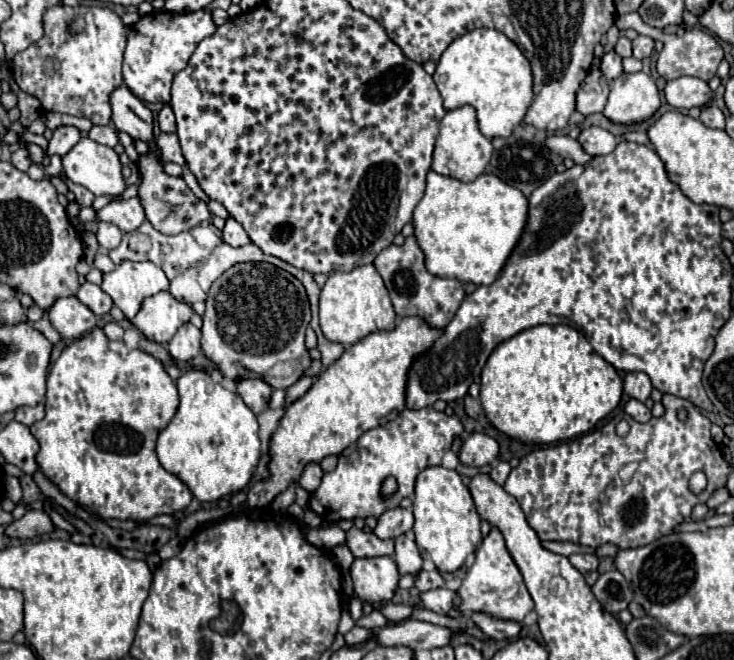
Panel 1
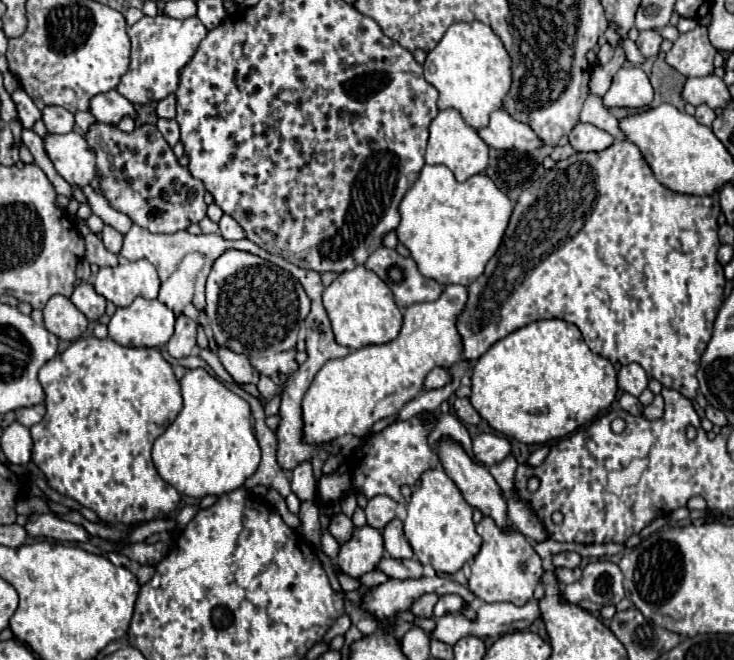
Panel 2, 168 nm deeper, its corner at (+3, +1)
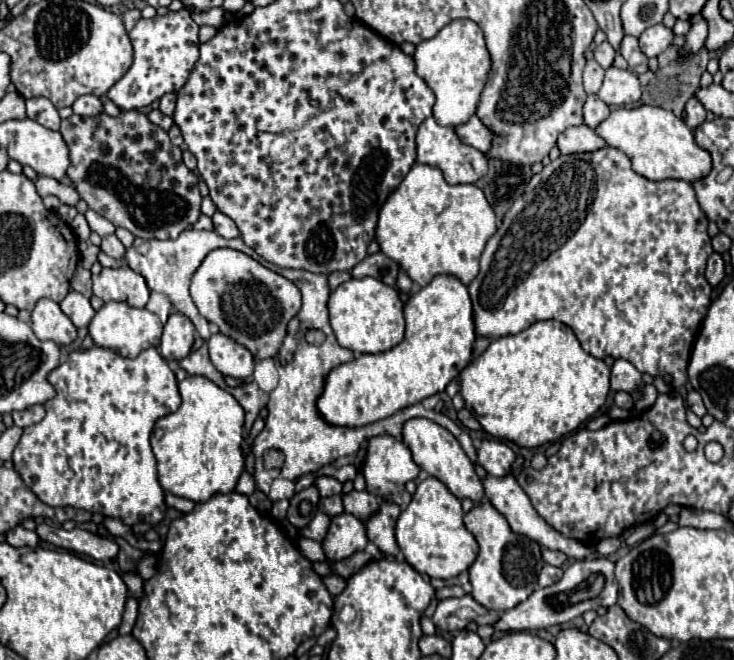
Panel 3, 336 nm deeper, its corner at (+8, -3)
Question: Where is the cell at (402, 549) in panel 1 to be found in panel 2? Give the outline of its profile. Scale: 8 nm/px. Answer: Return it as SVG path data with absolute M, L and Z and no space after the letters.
M395 517L395 521L389 521L383 531L383 543L385 543L385 551L393 557L393 559L409 559L413 557L411 545L407 543L405 535L403 535L403 523Z

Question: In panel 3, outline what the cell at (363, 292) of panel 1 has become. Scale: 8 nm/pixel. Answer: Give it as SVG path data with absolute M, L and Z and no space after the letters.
M374 277L348 279L330 293L328 299L330 325L338 345L354 353L380 353L388 351L404 339L404 315L398 293Z

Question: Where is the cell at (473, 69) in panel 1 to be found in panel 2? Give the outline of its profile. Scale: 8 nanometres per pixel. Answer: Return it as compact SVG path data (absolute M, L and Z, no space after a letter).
M481 21L453 23L435 49L427 53L423 63L425 79L439 91L439 109L457 109L463 121L473 129L483 129L489 113L503 107L503 99L511 85L511 59L501 39Z

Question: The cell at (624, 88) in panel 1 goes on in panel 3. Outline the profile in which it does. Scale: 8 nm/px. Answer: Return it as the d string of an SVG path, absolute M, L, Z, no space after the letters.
M608 67L604 83L598 91L598 97L610 107L628 107L634 105L642 95L642 87L636 73L628 69Z

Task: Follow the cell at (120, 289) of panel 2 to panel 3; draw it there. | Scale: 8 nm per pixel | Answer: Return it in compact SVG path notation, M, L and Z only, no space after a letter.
M130 267L102 269L100 275L94 275L92 293L104 303L126 301L132 307L146 307L150 297L146 279Z

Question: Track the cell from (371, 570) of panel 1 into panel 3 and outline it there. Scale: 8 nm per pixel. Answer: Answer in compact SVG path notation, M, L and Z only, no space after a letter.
M350 513L332 517L328 535L322 543L326 559L330 563L344 561L352 557L356 551L364 551L366 545L368 545L368 537L366 537L366 525L362 521L358 521Z

